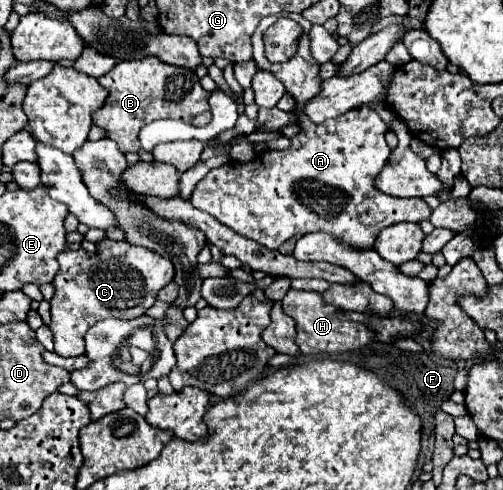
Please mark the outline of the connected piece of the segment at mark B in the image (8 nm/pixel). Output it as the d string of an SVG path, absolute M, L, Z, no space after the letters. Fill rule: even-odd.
M153 55L117 63L113 71L99 77L99 83L109 91L109 95L103 107L93 113L93 123L103 127L107 137L113 139L123 153L139 151L139 129L155 119L179 119L191 125L205 125L211 121L207 103L209 93L201 87L199 77L191 69L161 63L161 59Z

